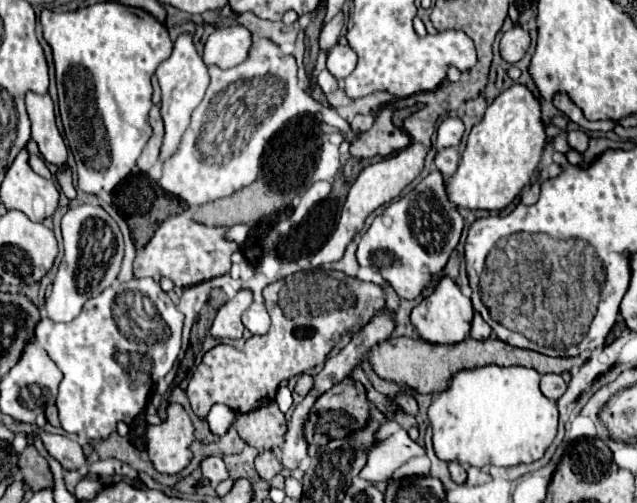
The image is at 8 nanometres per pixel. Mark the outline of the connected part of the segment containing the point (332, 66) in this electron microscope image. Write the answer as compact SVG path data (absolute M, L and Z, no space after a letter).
M336 45L332 47L332 51L328 53L328 59L326 59L326 67L328 71L338 79L346 79L354 67L356 67L356 53L348 47L348 45Z

